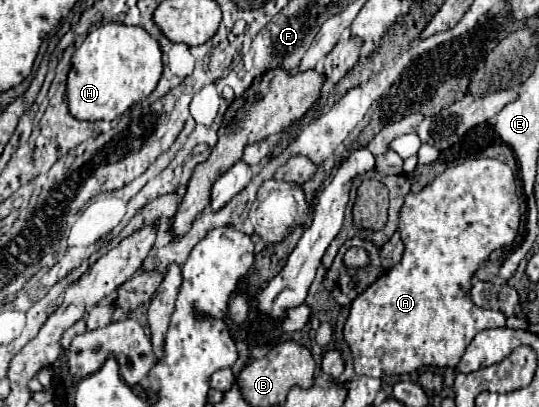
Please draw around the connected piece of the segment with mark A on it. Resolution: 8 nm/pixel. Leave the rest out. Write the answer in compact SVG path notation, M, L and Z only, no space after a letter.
M467 160L439 174L421 192L409 192L399 212L399 234L405 246L403 258L389 272L381 274L351 304L343 336L355 360L355 372L367 376L409 374L423 366L457 368L465 348L483 328L501 328L507 317L501 310L485 310L469 298L471 278L489 258L489 254L517 236L521 222L519 198L515 192L515 176L505 162L499 160Z

